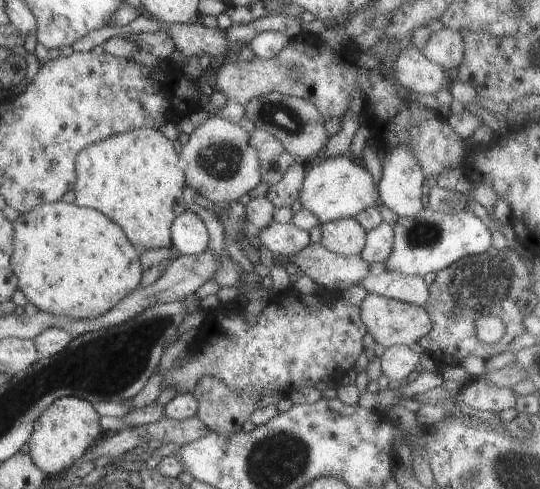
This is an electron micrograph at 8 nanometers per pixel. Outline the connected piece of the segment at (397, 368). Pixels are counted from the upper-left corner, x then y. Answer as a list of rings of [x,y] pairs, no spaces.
[[[397,345],[385,348],[383,355],[379,357],[381,373],[389,381],[403,383],[409,373],[418,366],[419,357],[419,354],[414,353],[407,346]]]

